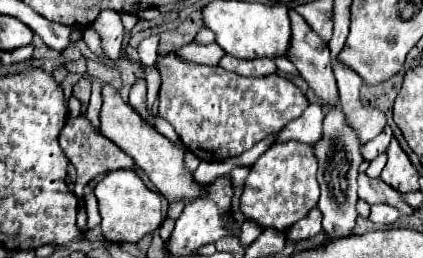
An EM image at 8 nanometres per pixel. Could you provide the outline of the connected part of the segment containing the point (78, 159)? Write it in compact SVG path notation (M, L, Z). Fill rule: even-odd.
M80 115L76 119L72 119L72 117L68 119L68 123L66 123L66 127L64 127L62 135L60 135L60 145L62 145L64 153L66 153L66 157L70 159L70 163L78 171L74 193L80 199L82 199L82 189L96 175L102 175L102 173L108 173L108 171L114 171L114 169L136 169L134 159L130 159L126 153L122 153L110 139L106 139L104 135L100 135L98 131L94 131L84 115Z

